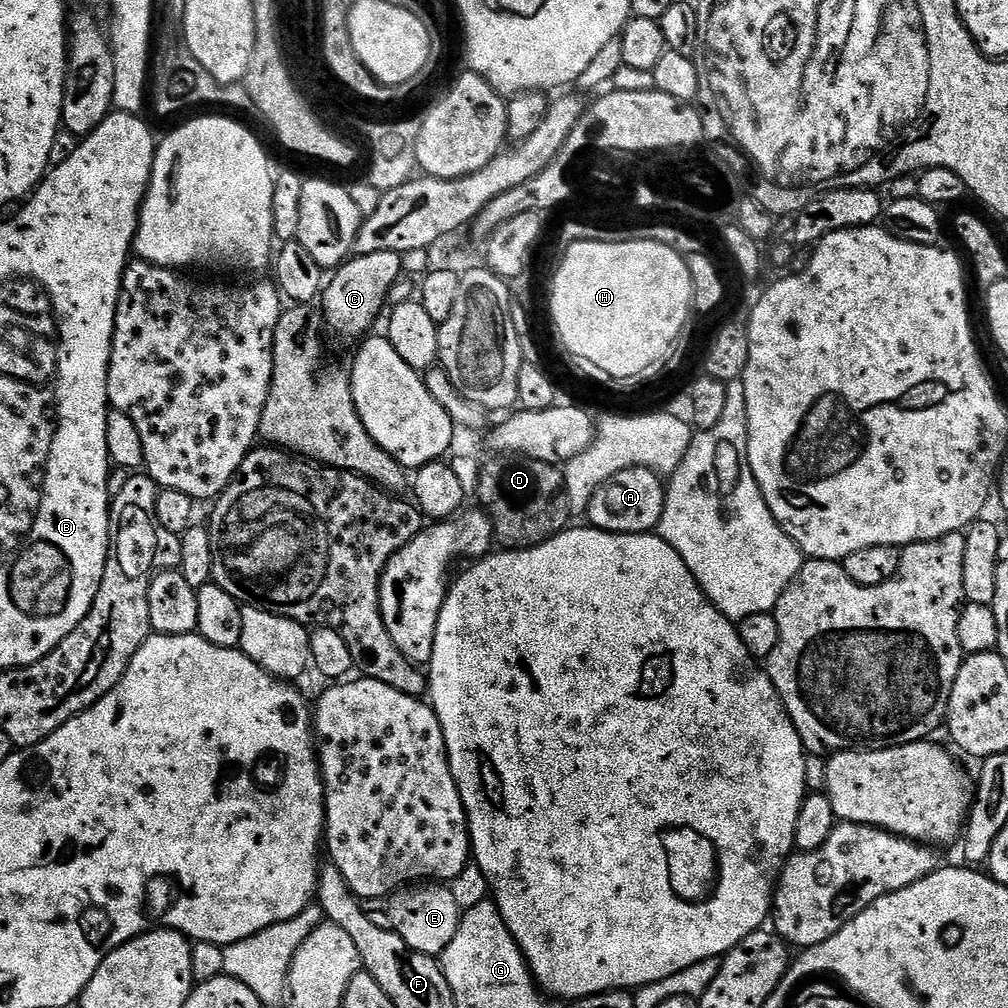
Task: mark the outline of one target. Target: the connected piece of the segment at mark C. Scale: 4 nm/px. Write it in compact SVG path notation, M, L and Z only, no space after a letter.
M378 250L378 254L353 255L335 269L322 289L322 320L327 331L329 328L348 340L371 333L372 323L379 318L380 311L382 316L385 311L384 304L389 303L390 290L401 283L400 271L404 268L404 260L405 257L401 253Z

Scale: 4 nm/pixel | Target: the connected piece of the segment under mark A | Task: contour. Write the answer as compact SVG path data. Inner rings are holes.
M631 468L614 474L590 498L586 520L593 528L618 534L648 534L659 525L664 509L666 484L655 472L645 468Z

